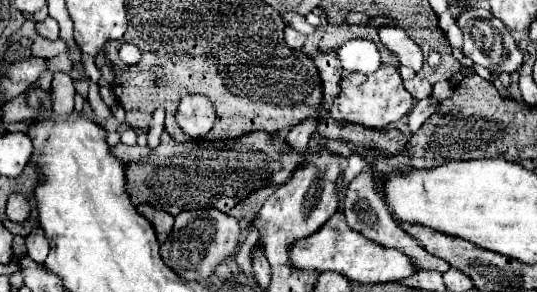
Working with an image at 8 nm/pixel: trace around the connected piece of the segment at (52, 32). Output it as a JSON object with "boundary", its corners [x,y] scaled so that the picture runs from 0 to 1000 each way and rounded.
{"boundary":[[[89,55],[82,72],[67,86],[67,103],[78,127],[97,140],[110,130],[110,89],[104,68]]]}

